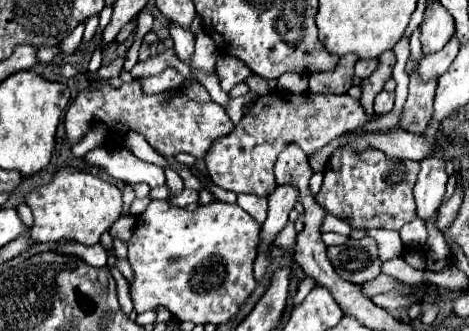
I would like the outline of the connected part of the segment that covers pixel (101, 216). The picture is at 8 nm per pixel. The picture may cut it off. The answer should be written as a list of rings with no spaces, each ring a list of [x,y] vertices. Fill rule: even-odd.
[[[64,165],[54,173],[50,183],[26,195],[26,205],[34,213],[30,237],[36,243],[48,243],[66,237],[76,239],[82,245],[94,245],[100,241],[100,235],[118,219],[122,211],[122,191],[88,171]]]

